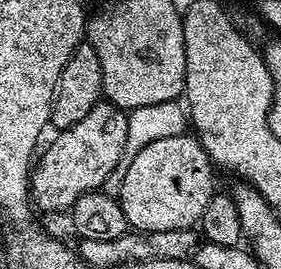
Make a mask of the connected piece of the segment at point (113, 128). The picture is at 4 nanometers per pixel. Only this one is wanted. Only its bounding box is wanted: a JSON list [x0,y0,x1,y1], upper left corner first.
[29,101,127,212]

